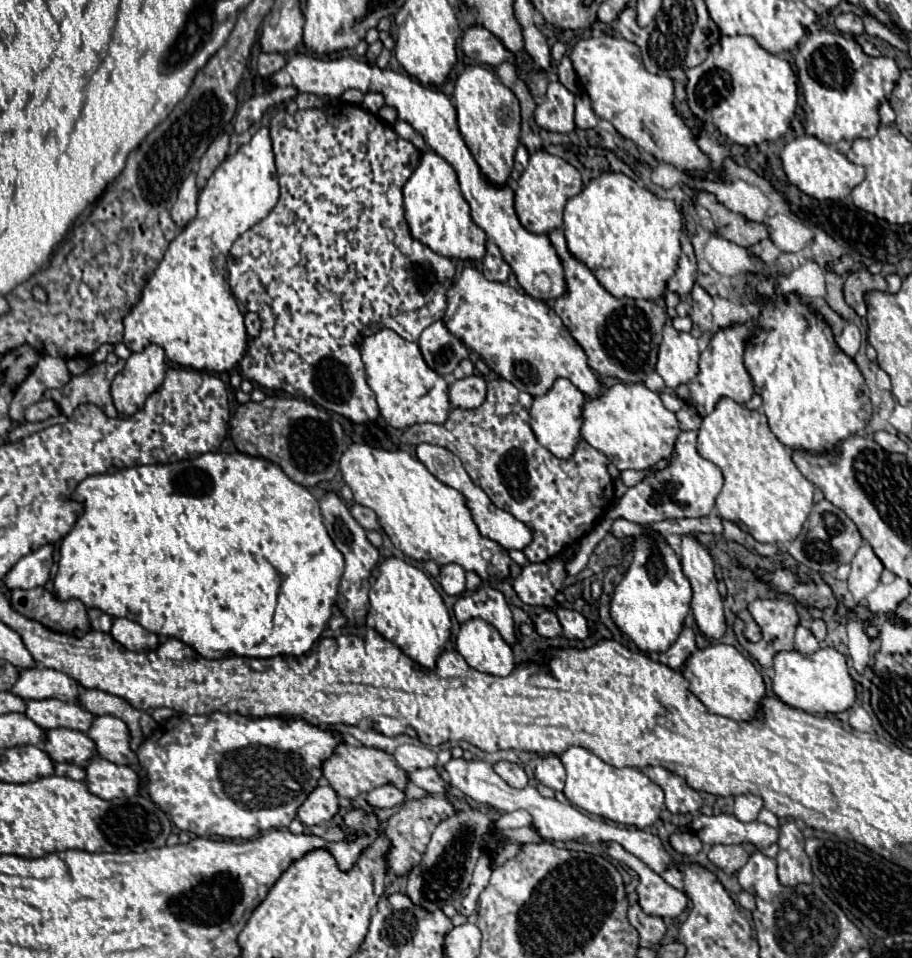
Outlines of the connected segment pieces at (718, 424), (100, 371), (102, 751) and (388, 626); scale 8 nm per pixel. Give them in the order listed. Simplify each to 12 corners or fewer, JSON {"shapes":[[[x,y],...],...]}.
{"shapes":[[[722,398],[698,454],[724,474],[716,510],[792,542],[814,484],[760,410]],[[124,360],[94,364],[50,390],[64,416],[80,404],[96,404],[116,418],[110,382]],[[114,716],[94,718],[88,736],[102,758],[136,766],[128,726]],[[388,558],[370,590],[374,628],[432,670],[450,614],[430,578]]]}

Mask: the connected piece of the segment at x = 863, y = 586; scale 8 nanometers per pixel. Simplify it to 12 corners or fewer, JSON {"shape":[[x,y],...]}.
{"shape":[[862,544],[850,566],[848,590],[860,602],[880,584],[884,564]]}

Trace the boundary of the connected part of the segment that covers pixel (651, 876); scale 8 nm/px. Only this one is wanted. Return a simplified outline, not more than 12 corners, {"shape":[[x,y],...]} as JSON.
{"shape":[[616,842],[600,850],[638,872],[638,904],[648,916],[676,918],[686,894]]}

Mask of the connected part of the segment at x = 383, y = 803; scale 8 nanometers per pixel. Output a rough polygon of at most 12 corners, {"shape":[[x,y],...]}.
{"shape":[[378,786],[366,802],[374,808],[402,804],[404,792],[396,786]]}

